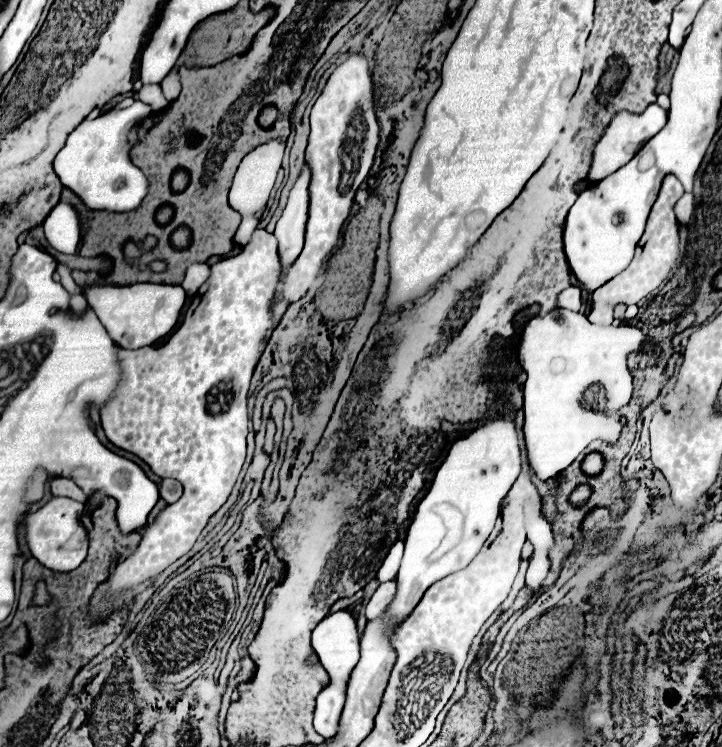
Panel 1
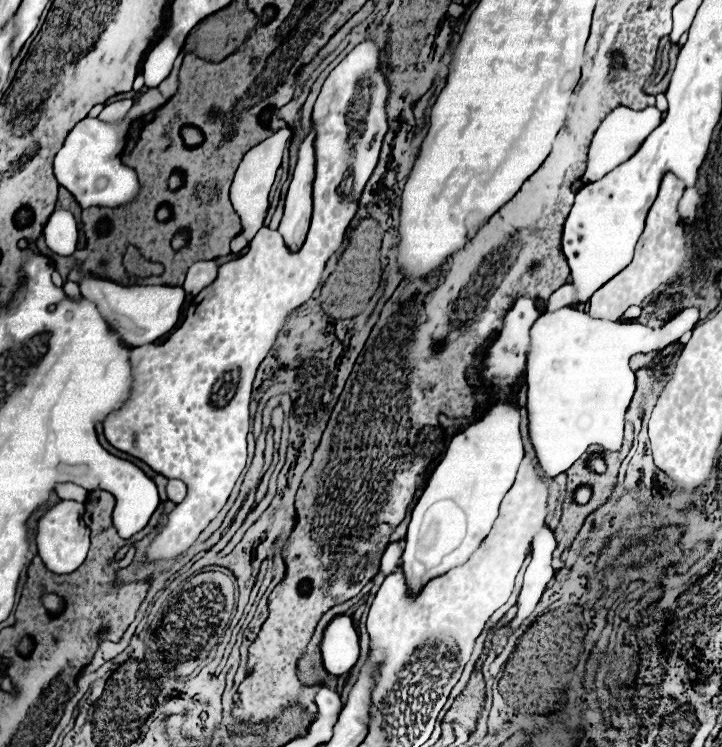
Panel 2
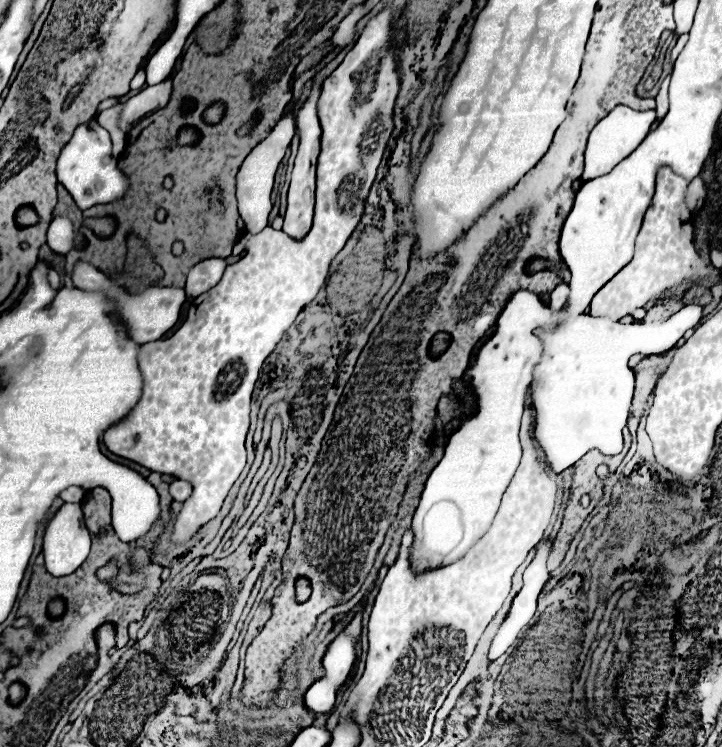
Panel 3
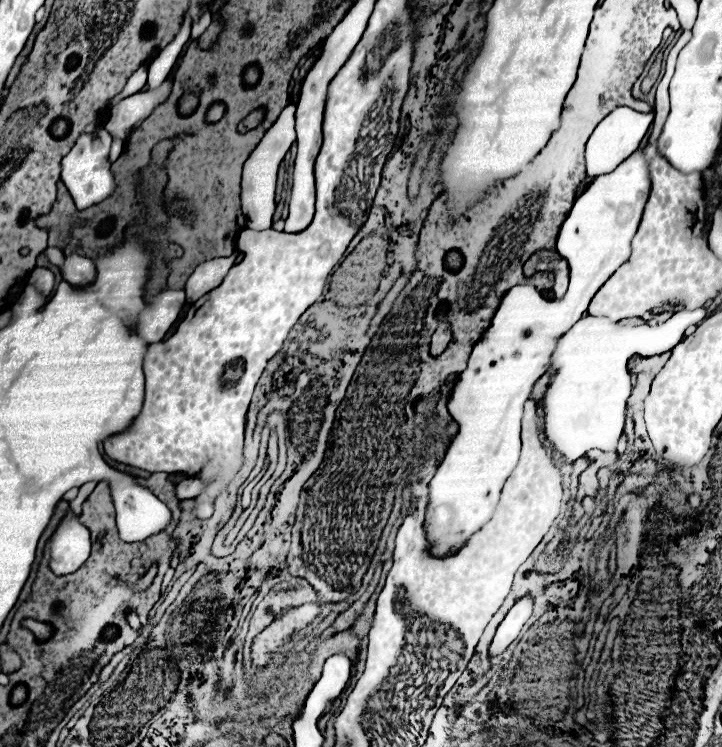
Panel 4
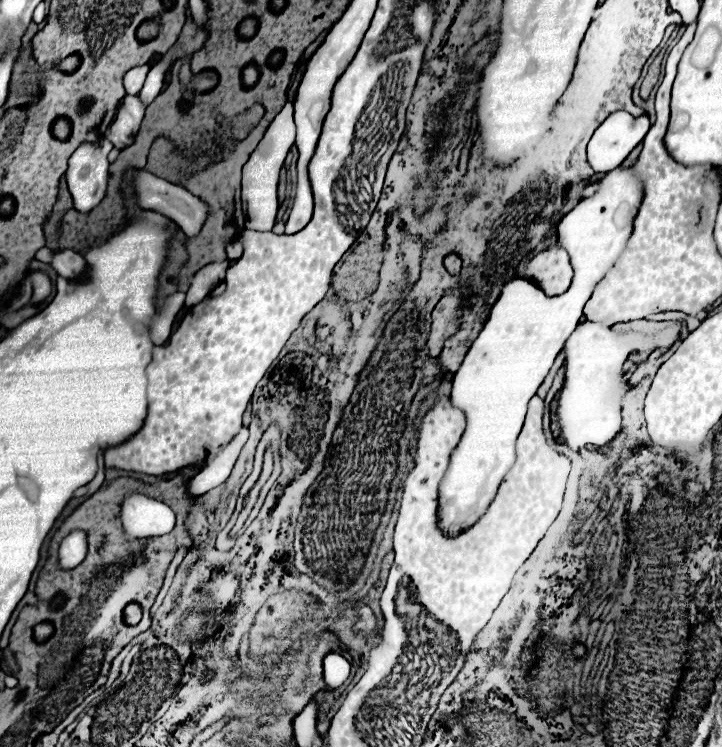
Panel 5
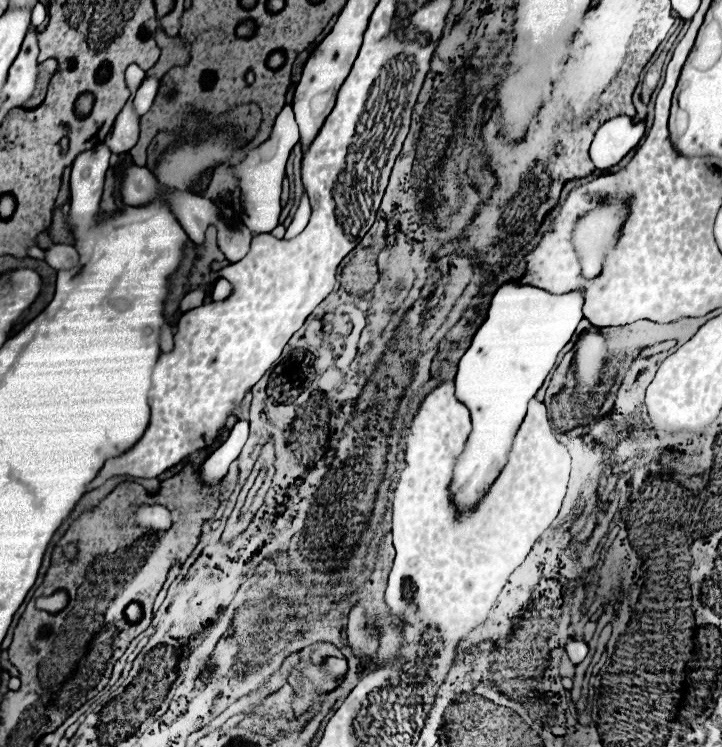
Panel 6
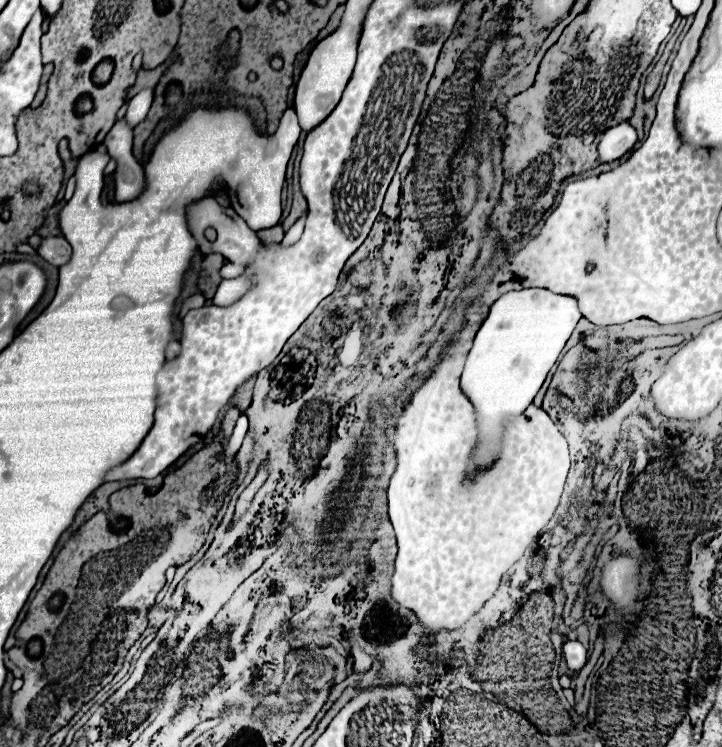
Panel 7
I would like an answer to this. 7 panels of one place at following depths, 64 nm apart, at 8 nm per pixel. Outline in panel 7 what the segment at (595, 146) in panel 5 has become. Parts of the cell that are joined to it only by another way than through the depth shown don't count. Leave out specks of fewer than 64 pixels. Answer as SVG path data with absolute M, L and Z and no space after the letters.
M628 120L606 128L600 134L600 142L598 142L598 160L600 160L600 164L622 158L628 150L632 150L632 146L636 142L638 142L638 132L636 132L634 126L630 126Z

